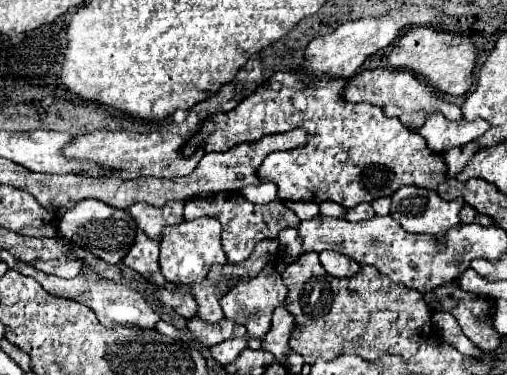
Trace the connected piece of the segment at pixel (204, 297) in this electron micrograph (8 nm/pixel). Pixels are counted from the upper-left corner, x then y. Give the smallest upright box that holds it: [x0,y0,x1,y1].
[192,239,278,323]

